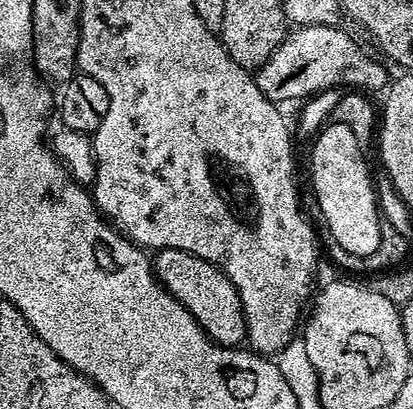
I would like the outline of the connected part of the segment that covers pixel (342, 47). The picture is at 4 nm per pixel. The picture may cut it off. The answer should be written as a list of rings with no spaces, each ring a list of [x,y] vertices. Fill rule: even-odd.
[[[298,26],[290,29],[271,56],[255,71],[257,87],[273,102],[308,99],[323,90],[356,88],[361,92],[384,91],[391,81],[380,57],[372,58],[347,31],[338,26]]]

